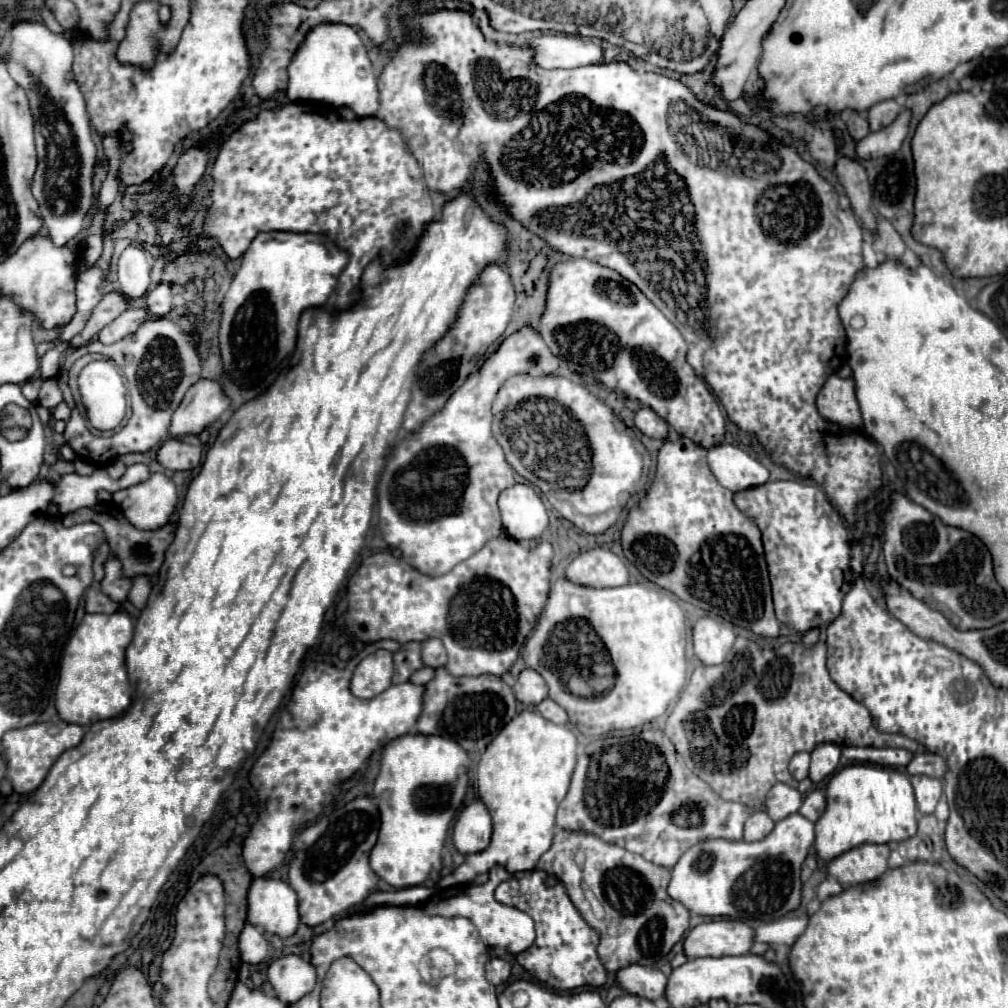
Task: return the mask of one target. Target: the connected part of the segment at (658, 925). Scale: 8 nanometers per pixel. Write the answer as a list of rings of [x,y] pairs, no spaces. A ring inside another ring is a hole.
[[[557,830],[551,848],[539,858],[537,870],[555,874],[563,882],[565,892],[571,898],[577,912],[599,934],[601,940],[597,946],[597,956],[609,972],[617,972],[619,968],[629,964],[653,966],[659,958],[663,958],[673,948],[675,942],[683,938],[683,934],[689,928],[687,908],[677,900],[671,900],[671,896],[667,894],[671,870],[665,866],[657,866],[645,860],[643,856],[633,854],[617,844],[603,842],[599,836],[585,834],[585,832]]]

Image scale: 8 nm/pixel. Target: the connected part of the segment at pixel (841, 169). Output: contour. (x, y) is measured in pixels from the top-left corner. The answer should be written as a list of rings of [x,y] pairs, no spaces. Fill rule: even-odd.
[[[839,158],[837,166],[835,166],[835,174],[839,184],[843,186],[851,208],[855,212],[855,216],[859,218],[859,222],[875,234],[877,228],[877,216],[871,210],[871,188],[867,182],[867,172],[865,168],[857,162],[857,160],[849,160],[849,158]]]

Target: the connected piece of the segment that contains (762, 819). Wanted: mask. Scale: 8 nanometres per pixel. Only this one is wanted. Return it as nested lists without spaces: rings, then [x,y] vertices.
[[[757,810],[751,814],[751,818],[745,824],[745,840],[747,842],[761,840],[773,830],[773,826],[775,826],[775,822],[769,818],[769,814],[763,810]]]

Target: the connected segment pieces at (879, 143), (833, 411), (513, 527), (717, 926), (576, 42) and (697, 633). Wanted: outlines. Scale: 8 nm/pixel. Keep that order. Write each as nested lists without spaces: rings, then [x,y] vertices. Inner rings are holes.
[[[903,110],[893,124],[889,124],[887,128],[881,128],[879,132],[871,132],[861,142],[857,142],[855,146],[857,158],[867,160],[867,158],[883,158],[883,156],[895,154],[907,136],[909,118],[911,118],[911,112]]]
[[[829,376],[827,384],[821,388],[817,396],[819,412],[841,426],[863,430],[863,418],[859,412],[859,404],[855,400],[855,382],[853,378]]]
[[[513,484],[499,494],[505,534],[515,540],[537,540],[549,524],[547,508],[527,484]]]
[[[711,920],[695,926],[685,942],[687,958],[701,956],[739,956],[747,954],[753,944],[753,928],[741,920]]]
[[[549,34],[523,42],[523,46],[533,48],[533,64],[551,68],[577,68],[587,64],[599,64],[603,50],[591,38],[571,36],[571,34]]]
[[[705,616],[693,626],[693,652],[703,664],[721,664],[735,642],[735,632]]]

